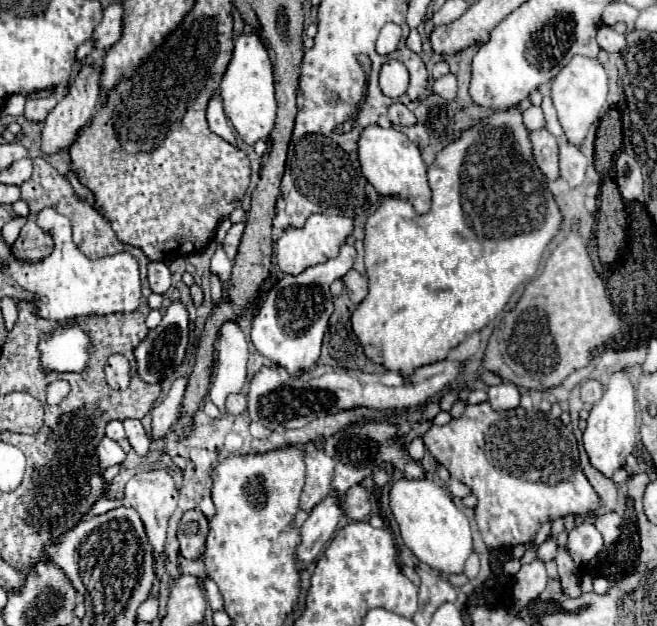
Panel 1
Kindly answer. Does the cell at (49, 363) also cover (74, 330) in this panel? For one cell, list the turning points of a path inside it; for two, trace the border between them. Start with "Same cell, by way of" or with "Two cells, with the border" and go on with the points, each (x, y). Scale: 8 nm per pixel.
Same cell, by way of (65, 347)

